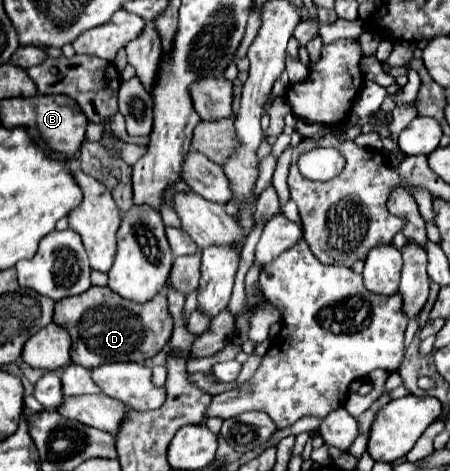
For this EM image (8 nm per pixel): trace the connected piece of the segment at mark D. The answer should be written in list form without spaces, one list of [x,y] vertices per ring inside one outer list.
[[[91,286],[75,298],[63,298],[63,302],[57,302],[53,320],[71,334],[71,362],[85,368],[95,368],[107,362],[145,362],[161,352],[169,342],[173,328],[163,292],[151,302],[139,304],[127,302],[127,298],[119,298],[111,288],[99,286]]]

